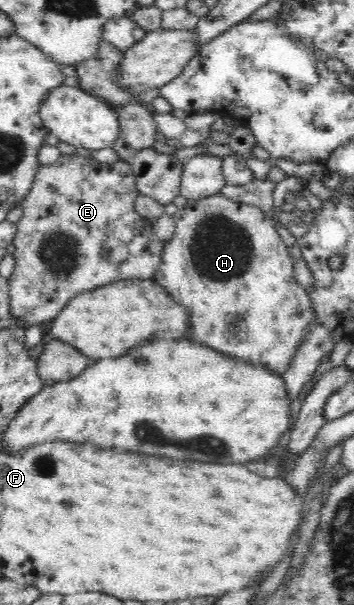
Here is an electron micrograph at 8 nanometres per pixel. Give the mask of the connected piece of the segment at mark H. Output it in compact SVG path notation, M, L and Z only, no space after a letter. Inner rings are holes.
M223 192L199 199L187 199L187 204L178 209L174 213L173 218L175 218L176 223L175 235L173 239L166 243L162 265L158 268L152 280L158 287L161 287L161 290L165 292L173 303L183 308L187 322L189 322L185 337L195 343L209 346L226 358L233 358L239 363L246 363L253 367L264 367L275 376L282 377L284 373L291 369L293 359L301 351L301 347L307 343L311 327L317 323L317 311L309 290L297 282L294 271L294 259L289 257L288 247L279 238L275 230L276 221L265 217L258 207L243 203L238 199L233 199Z

